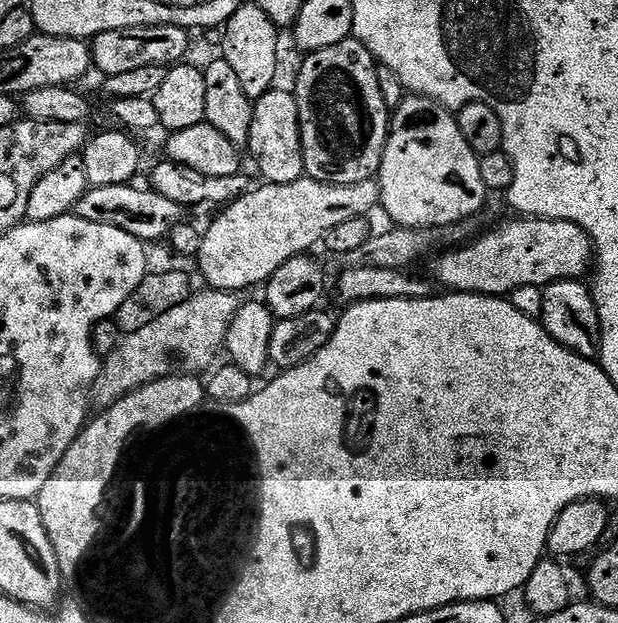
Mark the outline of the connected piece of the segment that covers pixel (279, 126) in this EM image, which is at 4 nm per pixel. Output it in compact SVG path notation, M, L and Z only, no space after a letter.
M273 87L265 96L254 102L251 111L251 140L249 150L262 180L269 185L293 183L304 176L302 161L302 139L299 130L299 112L294 92L287 93Z

